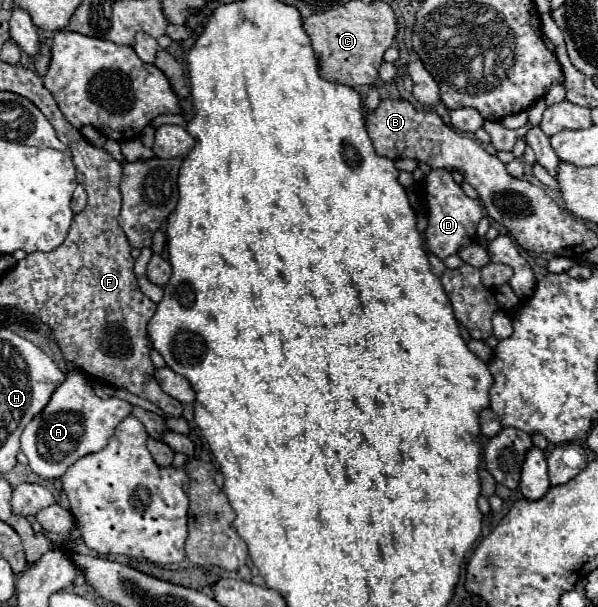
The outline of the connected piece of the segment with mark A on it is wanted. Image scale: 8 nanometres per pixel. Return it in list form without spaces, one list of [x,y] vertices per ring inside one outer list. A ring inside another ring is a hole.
[[[68,371],[66,381],[52,393],[44,411],[40,411],[22,433],[22,451],[28,457],[30,469],[42,479],[62,477],[74,461],[104,449],[116,425],[128,417],[130,411],[132,405],[118,397],[100,399],[88,385],[84,373]]]

